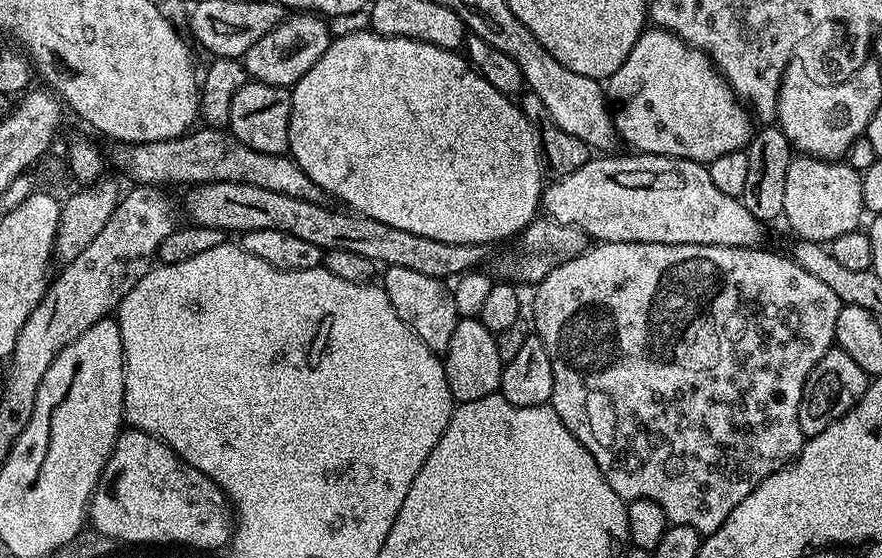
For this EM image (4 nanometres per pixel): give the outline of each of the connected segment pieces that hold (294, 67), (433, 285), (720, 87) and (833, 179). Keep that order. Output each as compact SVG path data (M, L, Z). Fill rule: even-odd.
M301 11L299 14L285 15L284 20L266 38L258 38L254 46L244 55L244 68L257 84L269 84L279 88L291 89L292 85L326 54L330 43L330 24L319 15Z
M387 266L383 272L382 287L390 298L398 318L402 318L402 322L406 322L408 329L431 352L444 353L450 346L450 338L454 334L454 326L458 319L451 287L438 278L429 278L426 274L406 270L406 266Z
M649 27L638 38L638 42L634 42L634 50L630 50L630 54L626 54L626 62L622 62L622 66L618 66L615 74L608 77L606 81L606 95L610 101L612 115L616 121L617 137L623 143L625 140L632 147L629 149L635 150L640 154L649 152L655 156L677 156L683 160L697 160L699 164L707 166L711 164L714 158L722 158L722 154L741 151L754 135L754 127L752 128L754 120L750 115L749 109L733 94L732 88L724 81L723 76L720 75L719 70L716 69L710 57L702 50L690 46L685 40L678 38L673 32L668 32L664 28Z
M793 155L790 170L786 170L786 195L782 198L782 202L783 219L788 220L789 226L797 232L795 235L801 240L817 240L823 245L827 245L834 238L842 238L842 234L857 231L861 227L860 219L866 216L861 173L846 162L819 160L816 156Z

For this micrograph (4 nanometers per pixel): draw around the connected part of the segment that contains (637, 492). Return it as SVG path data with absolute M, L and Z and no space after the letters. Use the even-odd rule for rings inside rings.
M596 242L581 256L576 256L573 260L568 260L558 267L552 268L550 274L543 276L540 283L534 288L536 297L532 300L530 320L534 325L535 335L539 336L541 342L546 346L546 354L550 354L550 366L554 370L554 390L550 407L557 412L558 418L562 418L562 422L567 430L574 434L574 438L578 438L578 442L593 455L594 462L598 464L598 468L605 475L606 481L609 482L615 494L620 495L625 502L633 500L658 502L658 506L662 506L662 510L668 515L671 523L694 526L694 530L698 530L702 534L718 530L718 526L722 526L722 522L726 522L726 518L730 518L730 510L734 510L734 506L738 506L738 502L742 502L742 498L746 498L746 494L753 492L770 474L774 474L780 468L788 467L800 455L800 449L803 448L806 439L798 426L798 406L802 402L804 383L810 370L814 370L818 358L822 358L822 354L826 354L828 349L833 347L836 339L838 314L842 307L838 294L834 294L834 290L830 290L830 286L825 286L819 278L814 278L814 274L806 274L806 270L802 270L802 266L798 266L795 260L787 255L784 257L779 256L776 252L767 252L766 249L767 247L764 246L731 248L730 246L702 246L701 244L647 244L646 242L610 242L605 244Z

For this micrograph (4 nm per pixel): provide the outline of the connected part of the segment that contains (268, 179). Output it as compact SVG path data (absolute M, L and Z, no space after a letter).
M207 126L189 130L178 138L145 144L116 146L110 152L110 164L125 172L137 185L169 186L168 184L213 184L214 182L238 182L246 186L262 186L262 190L274 190L274 194L290 194L290 198L302 198L302 202L328 204L330 197L318 182L314 182L298 166L291 155L262 154L262 150L250 150L231 131Z

